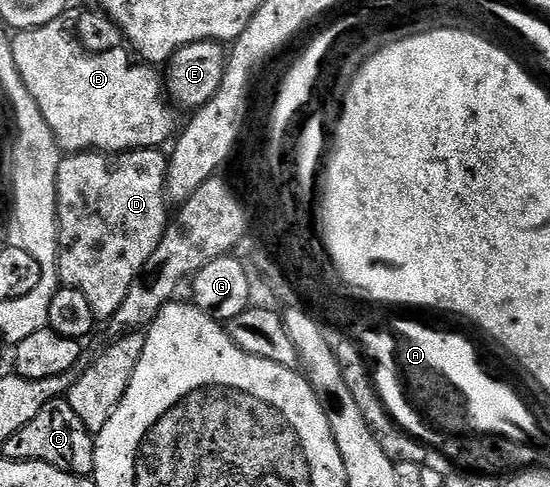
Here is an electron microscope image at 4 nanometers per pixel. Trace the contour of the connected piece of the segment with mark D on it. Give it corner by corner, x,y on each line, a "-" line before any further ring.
160,148
131,149
127,153
86,151
62,156
59,163
59,175
57,176
57,275
62,286
78,289
83,291
83,295
87,295
87,303
91,303
91,311
98,322
108,322
109,318
115,315
115,311
119,311
120,305
123,304
123,298
127,296
127,291
131,288
131,283
135,283
135,275
139,275
139,271
143,271
143,263
147,263
147,259
151,259
151,255
155,255
155,247
159,247
159,243
165,237
165,227
171,220
171,209
165,195
165,172
169,162
166,154
164,152
161,154
161,152

